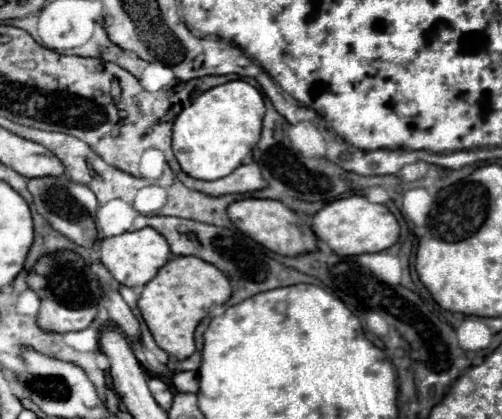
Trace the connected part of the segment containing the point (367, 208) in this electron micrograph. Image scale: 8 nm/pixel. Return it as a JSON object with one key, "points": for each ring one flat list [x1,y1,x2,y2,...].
{"points":[[358,194,326,204,318,214,314,214,312,230,316,238,326,242,338,256,360,256,364,252,382,252,390,248,400,236,400,226,394,214,384,204,372,204]]}

